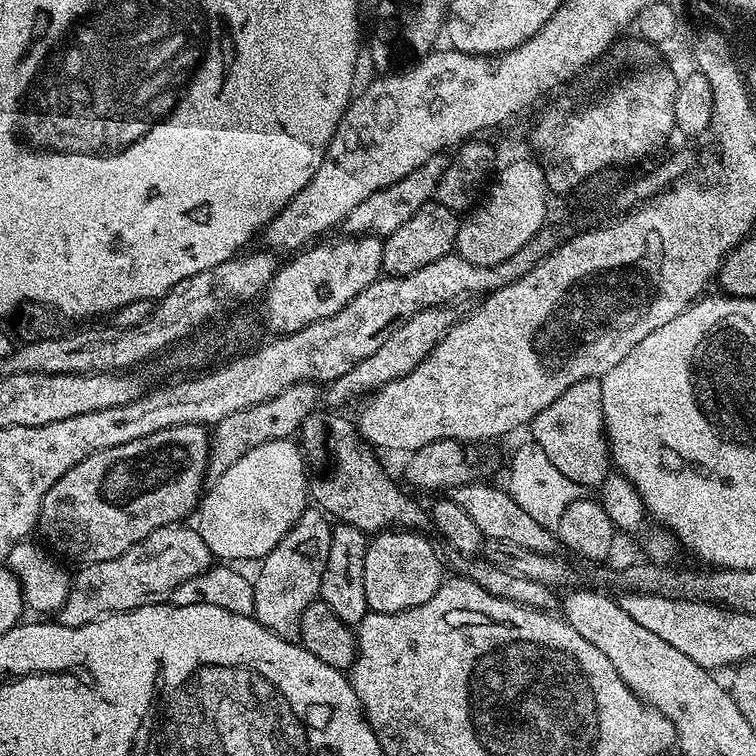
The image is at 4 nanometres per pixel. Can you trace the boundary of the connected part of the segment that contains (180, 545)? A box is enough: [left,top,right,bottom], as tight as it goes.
[58,526,214,628]

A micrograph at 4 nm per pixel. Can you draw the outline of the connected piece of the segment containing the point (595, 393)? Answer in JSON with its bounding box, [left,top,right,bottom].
[530,378,614,489]

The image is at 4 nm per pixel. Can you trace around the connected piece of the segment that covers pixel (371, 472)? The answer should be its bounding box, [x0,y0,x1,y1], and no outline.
[310,414,433,534]

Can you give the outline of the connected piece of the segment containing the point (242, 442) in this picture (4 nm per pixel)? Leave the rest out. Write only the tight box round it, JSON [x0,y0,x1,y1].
[206,382,322,478]

